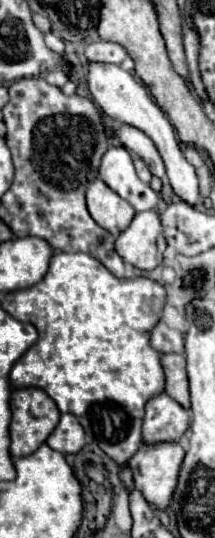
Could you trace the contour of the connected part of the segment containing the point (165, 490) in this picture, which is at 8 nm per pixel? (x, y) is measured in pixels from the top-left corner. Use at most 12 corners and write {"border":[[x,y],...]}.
{"border":[[141,443],[129,461],[135,487],[159,510],[171,501],[185,451]]}

